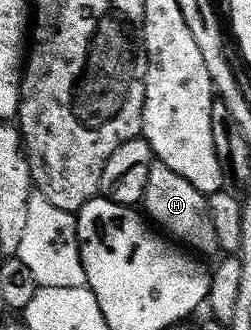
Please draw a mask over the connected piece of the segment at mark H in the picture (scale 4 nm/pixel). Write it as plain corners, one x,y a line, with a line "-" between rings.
156,163
148,171
148,183
144,187
140,205
145,216
163,234
169,235
175,242
181,243
187,250
193,251
195,254
217,254
219,248
216,243
216,230
212,227
212,215
208,215
206,198
207,194
196,191
196,187
192,187
192,183
188,183
188,179
184,179
184,175
176,175
167,165

